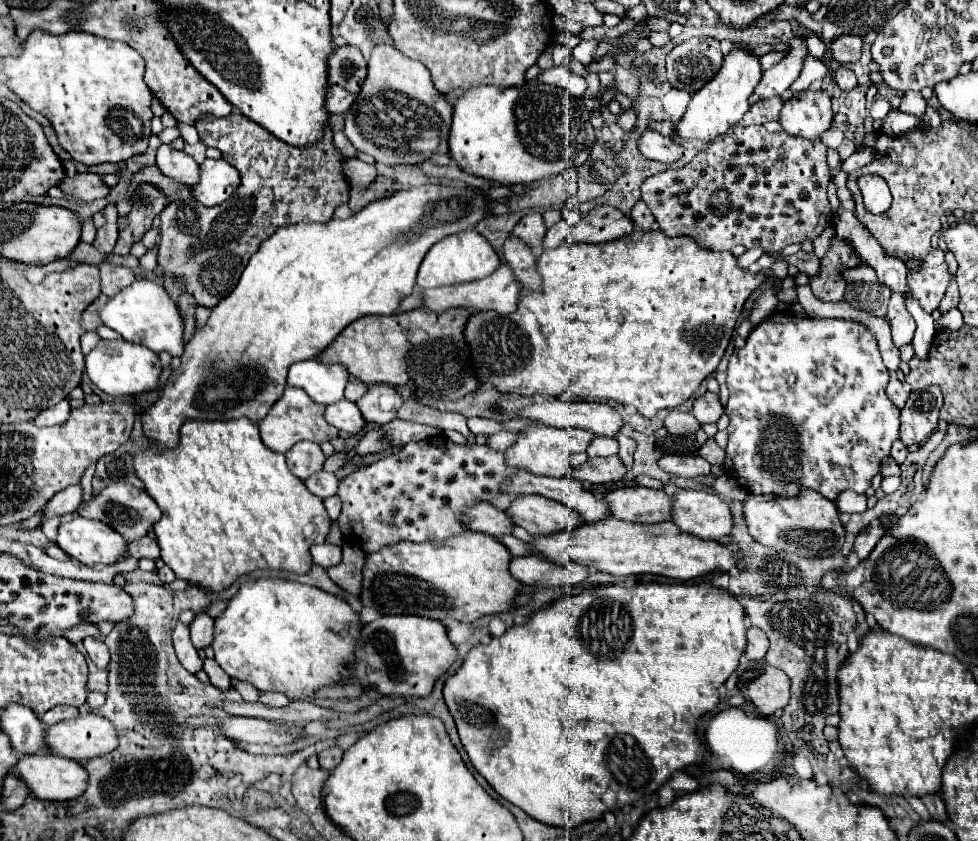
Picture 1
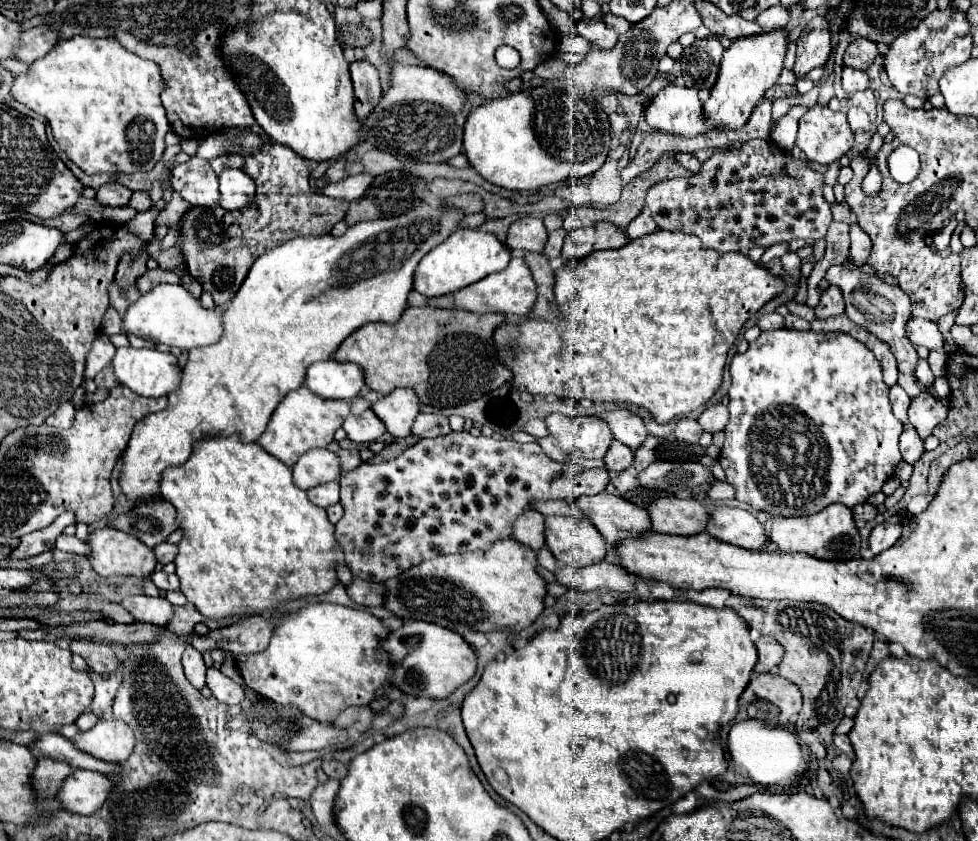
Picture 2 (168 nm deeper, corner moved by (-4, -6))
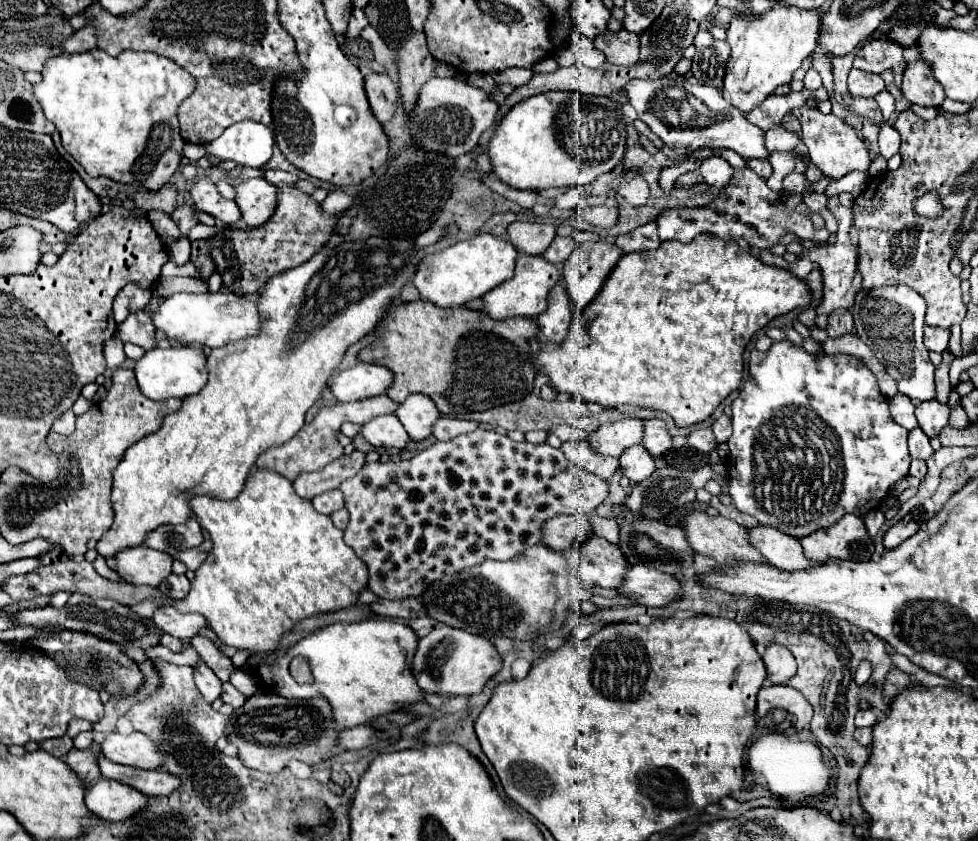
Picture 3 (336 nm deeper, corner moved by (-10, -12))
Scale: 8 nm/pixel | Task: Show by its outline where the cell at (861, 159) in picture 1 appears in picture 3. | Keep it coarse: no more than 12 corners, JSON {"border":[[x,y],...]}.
{"border":[[849,172],[831,180],[827,196],[857,196],[869,182],[867,172]]}

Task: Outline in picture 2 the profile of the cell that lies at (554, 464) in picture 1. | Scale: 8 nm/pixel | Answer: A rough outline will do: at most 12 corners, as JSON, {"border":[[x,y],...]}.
{"border":[[597,416],[571,418],[559,434],[565,454],[603,458],[613,442]]}

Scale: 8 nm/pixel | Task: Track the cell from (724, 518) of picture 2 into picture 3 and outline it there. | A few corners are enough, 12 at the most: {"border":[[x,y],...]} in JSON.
{"border":[[761,524],[747,528],[751,544],[769,564],[803,570],[811,562],[797,538]]}

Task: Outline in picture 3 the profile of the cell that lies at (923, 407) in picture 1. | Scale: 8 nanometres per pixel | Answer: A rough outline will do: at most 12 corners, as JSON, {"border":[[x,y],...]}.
{"border":[[937,400],[915,408],[921,430],[929,438],[947,426],[949,406]]}

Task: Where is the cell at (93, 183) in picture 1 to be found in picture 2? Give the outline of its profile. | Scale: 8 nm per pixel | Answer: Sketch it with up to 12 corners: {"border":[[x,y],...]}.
{"border":[[117,182],[97,190],[105,206],[127,206],[131,190]]}

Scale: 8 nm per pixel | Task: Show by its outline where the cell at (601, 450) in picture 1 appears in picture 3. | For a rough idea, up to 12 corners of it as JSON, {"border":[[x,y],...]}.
{"border":[[641,446],[627,448],[621,472],[641,482],[655,470],[651,454]]}

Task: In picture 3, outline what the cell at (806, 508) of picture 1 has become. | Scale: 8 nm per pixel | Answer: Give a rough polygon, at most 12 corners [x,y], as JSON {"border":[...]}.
{"border":[[859,516],[803,536],[815,564],[871,560],[873,544]]}

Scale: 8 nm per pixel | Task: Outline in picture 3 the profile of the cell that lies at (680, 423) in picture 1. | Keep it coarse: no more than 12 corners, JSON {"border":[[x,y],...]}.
{"border":[[695,428],[689,446],[709,452],[717,446],[711,428]]}

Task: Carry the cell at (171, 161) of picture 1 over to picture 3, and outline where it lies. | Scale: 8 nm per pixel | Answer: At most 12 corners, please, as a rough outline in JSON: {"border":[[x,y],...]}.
{"border":[[209,176],[189,186],[197,212],[207,212],[225,224],[237,224],[237,204],[225,200]]}

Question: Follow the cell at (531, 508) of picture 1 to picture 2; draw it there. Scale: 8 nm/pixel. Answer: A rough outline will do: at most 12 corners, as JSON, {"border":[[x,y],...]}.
{"border":[[545,518],[545,542],[573,568],[605,560],[589,520]]}

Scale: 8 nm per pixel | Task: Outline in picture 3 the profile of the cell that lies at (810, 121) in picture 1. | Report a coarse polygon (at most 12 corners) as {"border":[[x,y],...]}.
{"border":[[801,106],[811,162],[829,178],[867,170],[857,132],[833,114]]}

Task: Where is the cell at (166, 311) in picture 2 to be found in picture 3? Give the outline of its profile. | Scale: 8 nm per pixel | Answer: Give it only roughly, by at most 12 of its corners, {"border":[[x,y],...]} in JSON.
{"border":[[173,294],[151,314],[181,346],[221,348],[259,332],[255,302]]}

